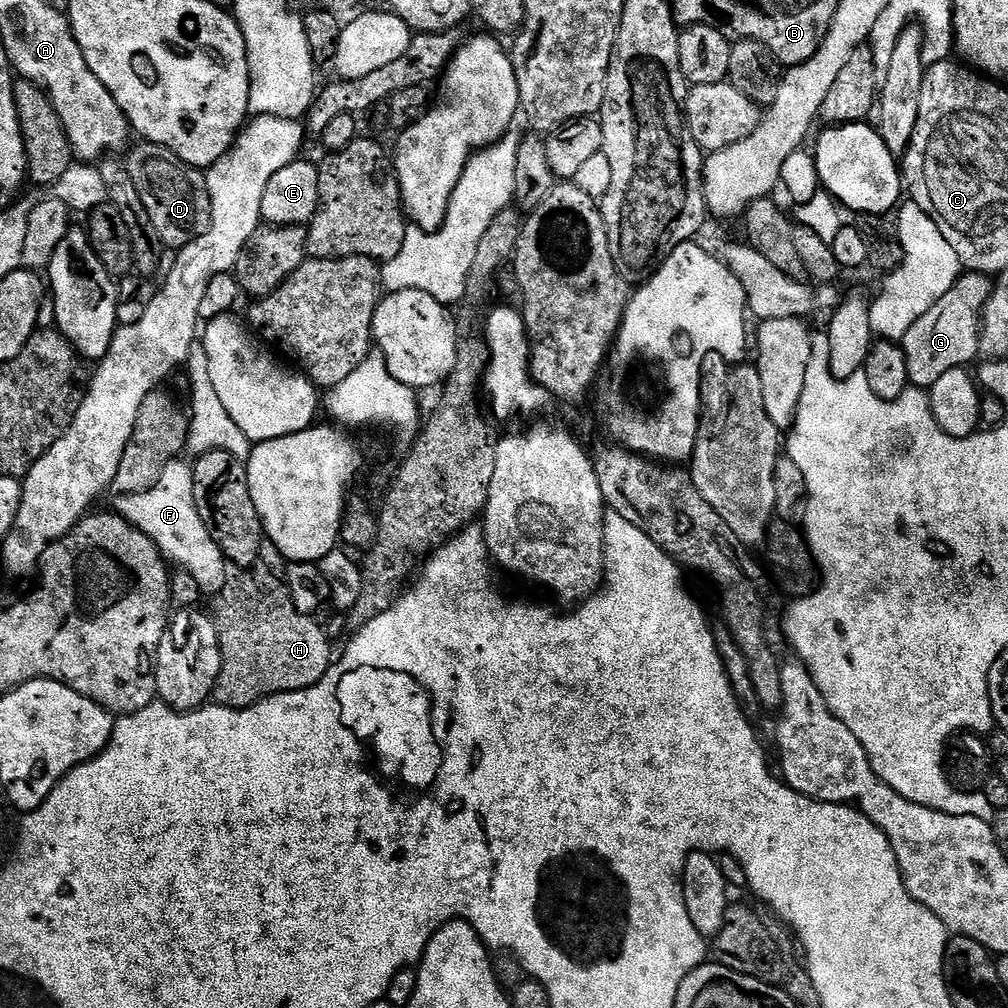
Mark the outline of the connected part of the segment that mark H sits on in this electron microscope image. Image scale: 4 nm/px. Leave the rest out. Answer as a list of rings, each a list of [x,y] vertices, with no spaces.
[[[233,571],[226,586],[215,597],[214,619],[220,632],[222,670],[218,674],[214,700],[224,708],[249,708],[271,696],[306,690],[320,683],[334,663],[334,644],[325,629],[294,606],[288,585],[281,577],[279,580],[272,572],[260,571]]]

